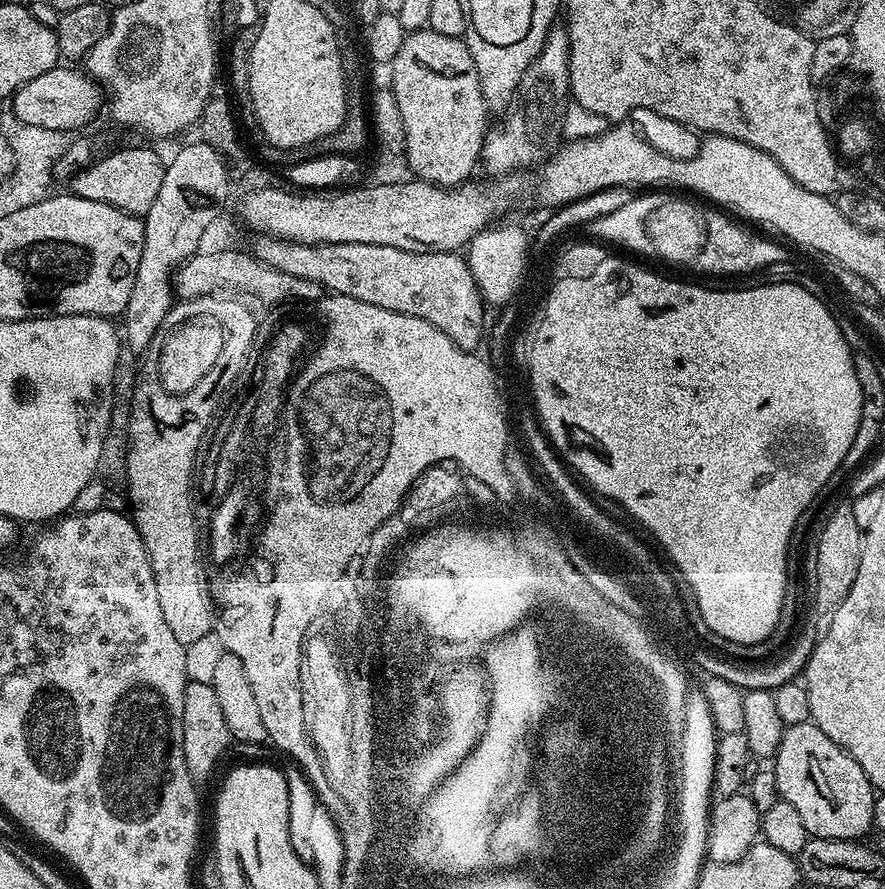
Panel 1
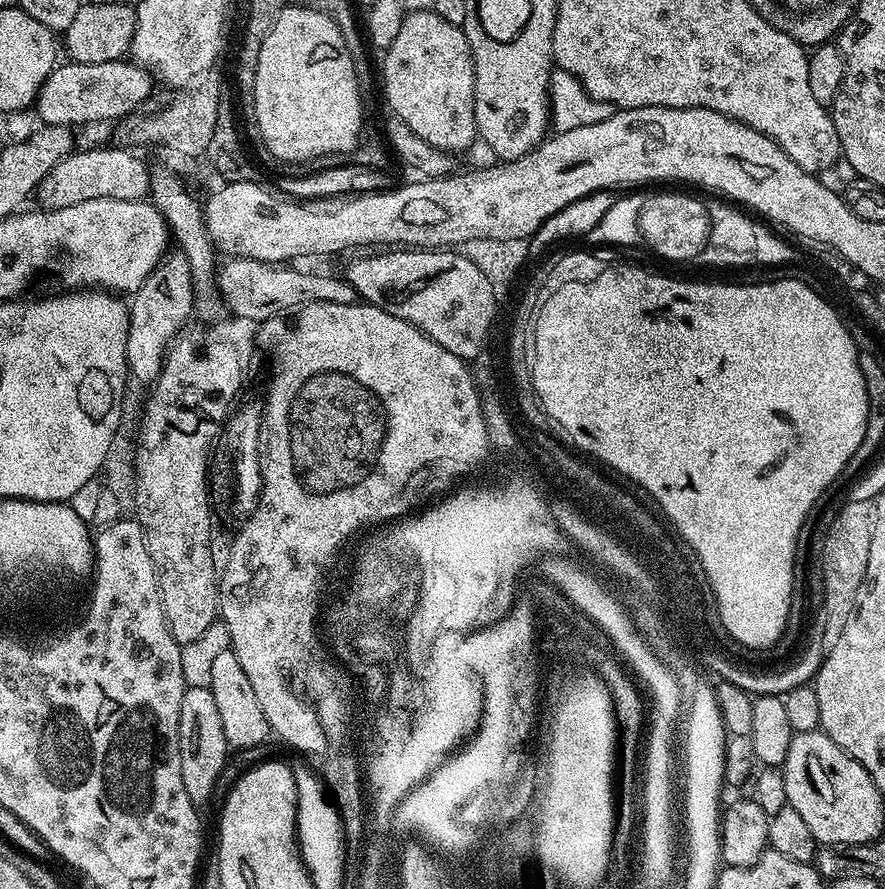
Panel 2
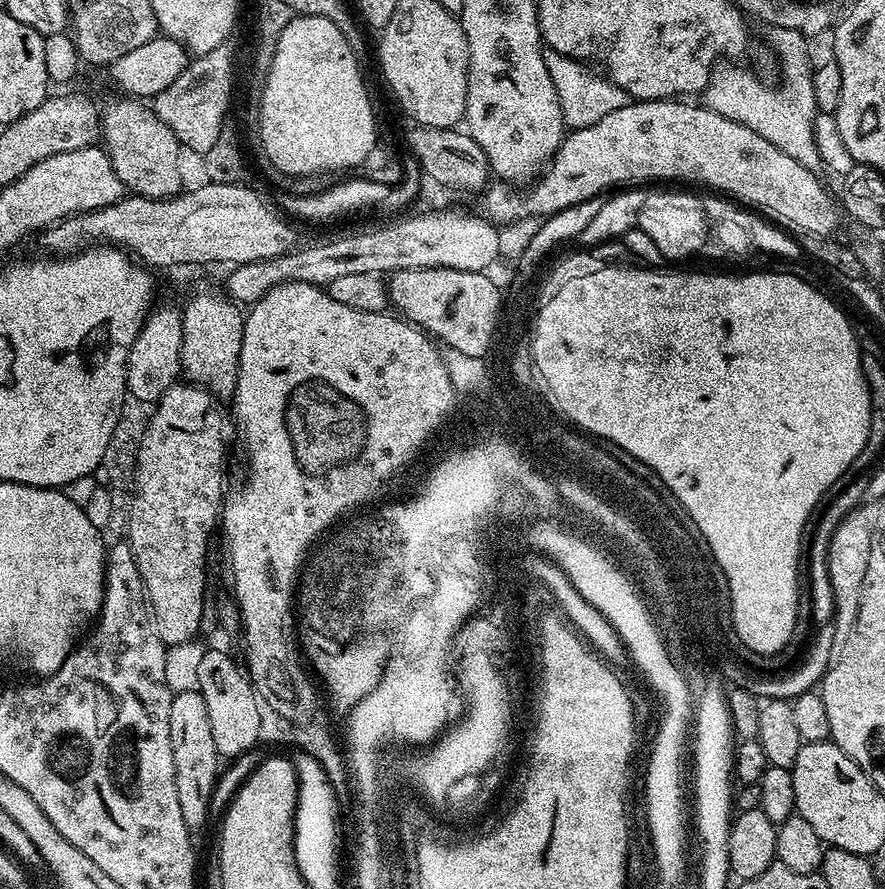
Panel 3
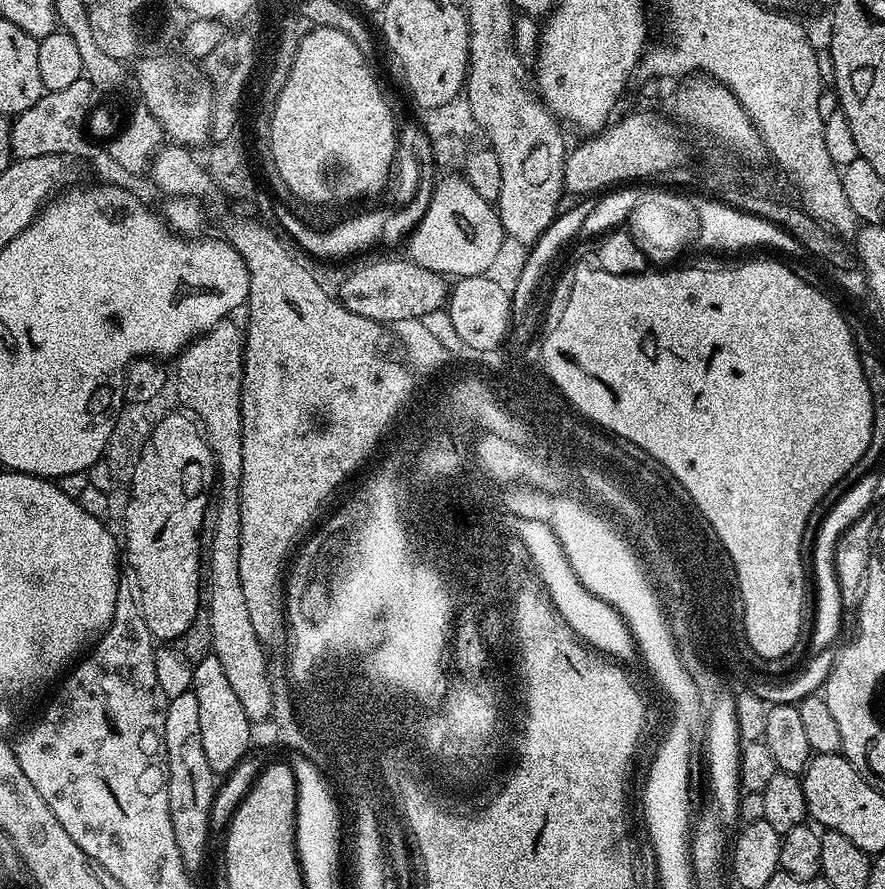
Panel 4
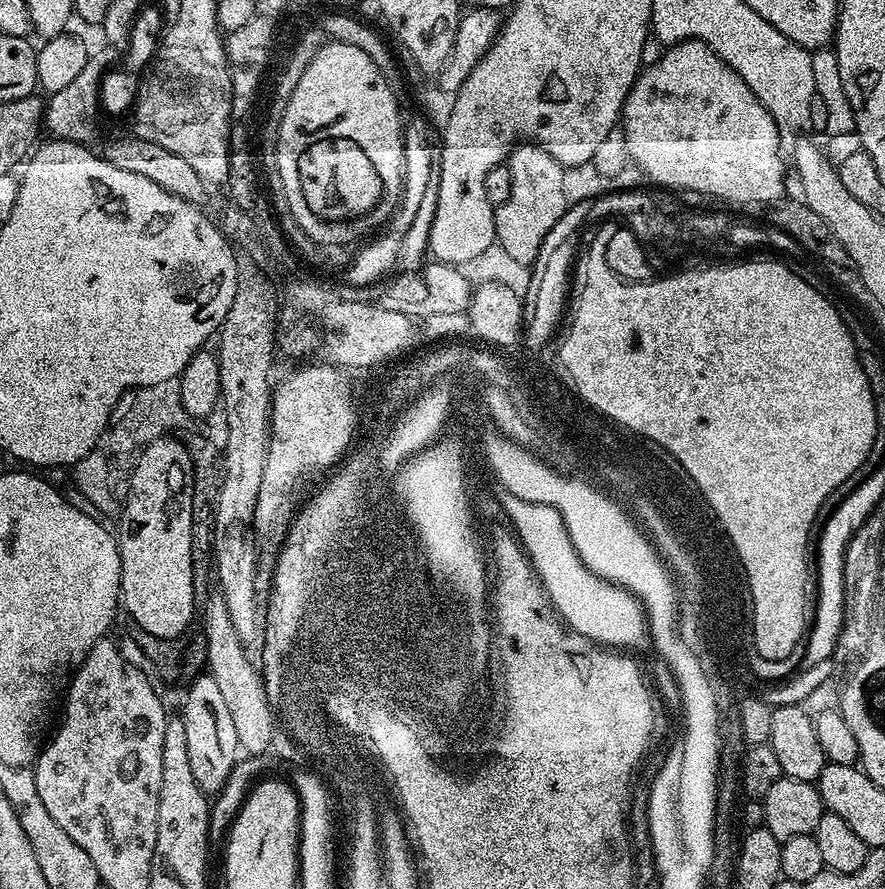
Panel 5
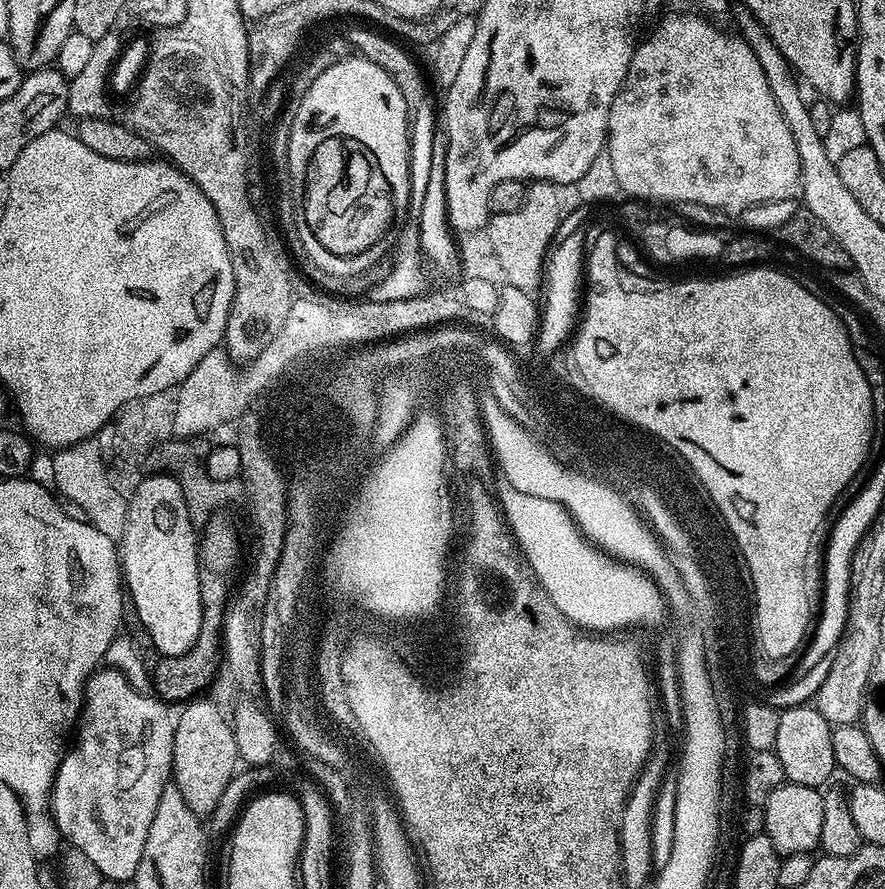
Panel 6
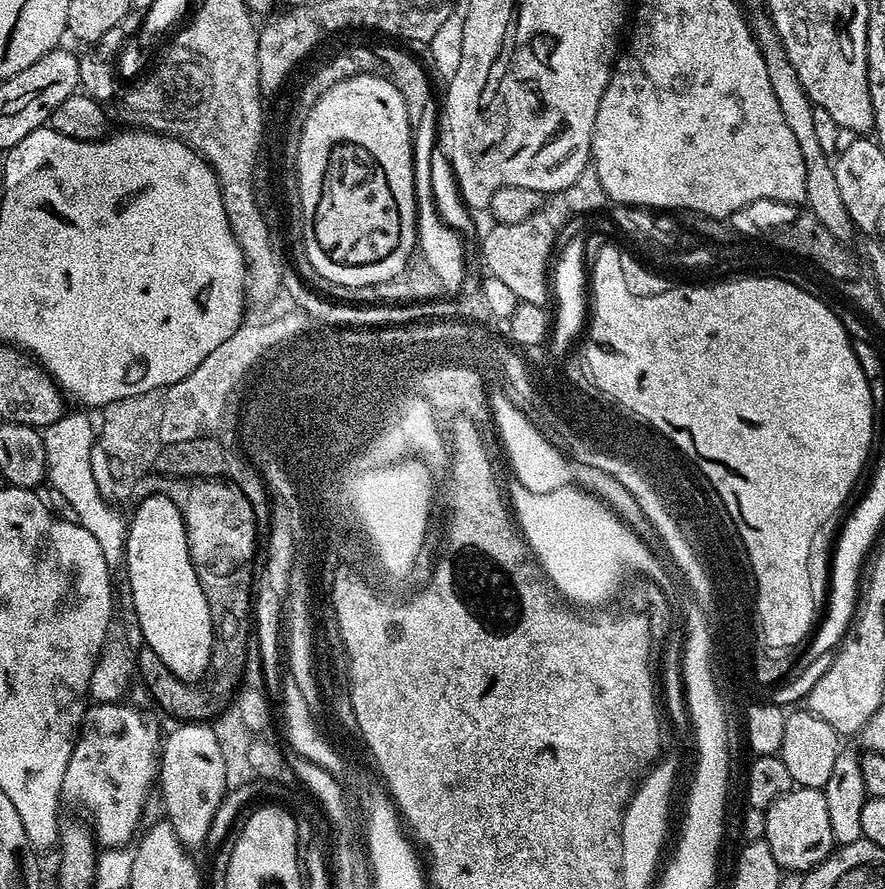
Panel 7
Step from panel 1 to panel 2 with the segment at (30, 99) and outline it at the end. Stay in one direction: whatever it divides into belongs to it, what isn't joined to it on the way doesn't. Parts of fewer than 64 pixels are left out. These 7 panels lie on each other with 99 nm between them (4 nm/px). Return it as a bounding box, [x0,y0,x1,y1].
[34,58,154,128]

